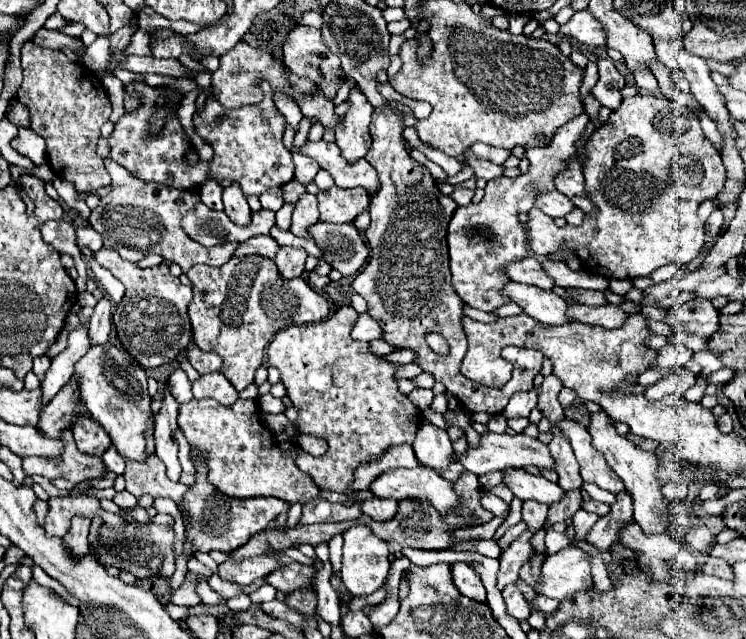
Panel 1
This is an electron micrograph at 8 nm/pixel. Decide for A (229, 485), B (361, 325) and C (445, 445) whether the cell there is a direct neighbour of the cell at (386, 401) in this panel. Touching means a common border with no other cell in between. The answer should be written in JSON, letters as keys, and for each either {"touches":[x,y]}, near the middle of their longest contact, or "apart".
{"A":{"touches":[305,472]},"B":{"touches":[351,332]},"C":{"touches":[415,432]}}

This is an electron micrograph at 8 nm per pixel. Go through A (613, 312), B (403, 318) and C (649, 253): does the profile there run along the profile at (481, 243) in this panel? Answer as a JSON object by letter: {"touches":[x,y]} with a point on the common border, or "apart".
{"A":"apart","B":{"touches":[448,259]},"C":{"touches":[527,236]}}

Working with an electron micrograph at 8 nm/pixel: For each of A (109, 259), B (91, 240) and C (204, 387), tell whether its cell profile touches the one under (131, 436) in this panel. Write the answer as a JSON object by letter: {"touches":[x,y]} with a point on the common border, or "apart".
{"A":{"touches":[134,357]},"B":"apart","C":"apart"}

